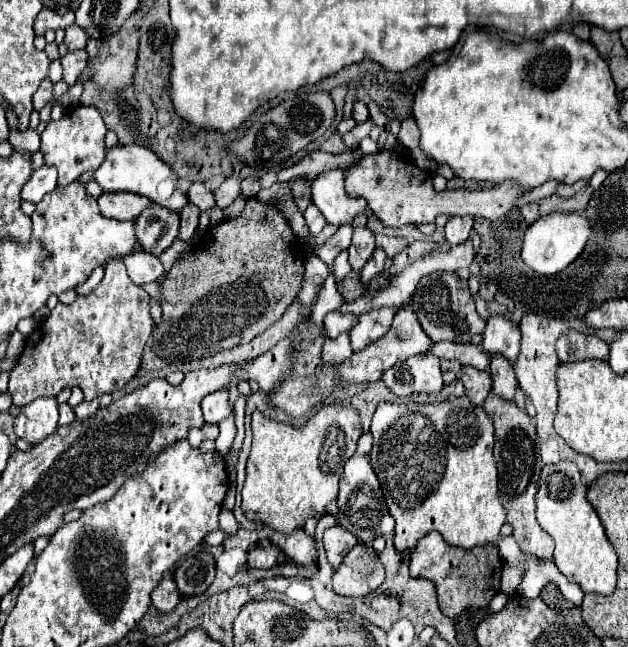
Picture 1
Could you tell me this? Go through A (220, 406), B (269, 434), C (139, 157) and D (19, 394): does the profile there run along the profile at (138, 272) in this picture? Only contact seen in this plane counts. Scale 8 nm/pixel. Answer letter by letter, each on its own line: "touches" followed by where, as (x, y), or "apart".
A: apart
B: apart
C: apart
D: touches (128, 275)

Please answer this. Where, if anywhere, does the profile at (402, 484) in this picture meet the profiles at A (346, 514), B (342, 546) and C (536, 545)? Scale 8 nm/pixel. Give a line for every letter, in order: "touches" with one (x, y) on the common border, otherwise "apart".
A: touches (382, 493)
B: apart
C: touches (496, 462)

